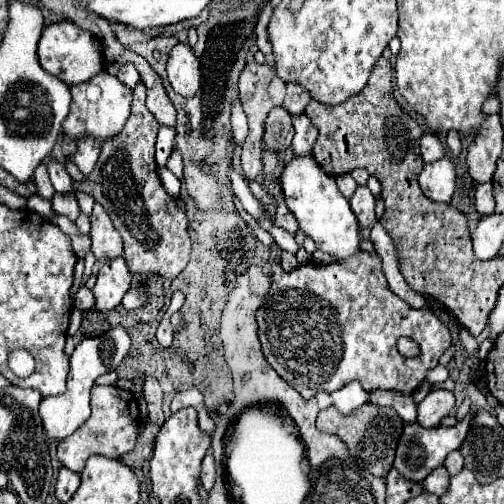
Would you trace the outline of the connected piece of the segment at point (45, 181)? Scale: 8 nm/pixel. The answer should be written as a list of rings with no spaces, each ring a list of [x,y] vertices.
[[[40,164],[36,170],[34,170],[34,184],[36,184],[36,190],[42,198],[46,200],[52,200],[52,194],[54,194],[54,188],[50,184],[50,178],[48,178],[48,172],[46,172],[46,164]]]

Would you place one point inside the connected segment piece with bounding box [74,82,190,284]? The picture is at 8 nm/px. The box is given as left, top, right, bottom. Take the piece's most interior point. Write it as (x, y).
(153, 225)

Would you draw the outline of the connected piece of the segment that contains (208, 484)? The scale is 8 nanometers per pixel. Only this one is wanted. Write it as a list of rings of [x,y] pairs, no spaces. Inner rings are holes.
[[[208,450],[208,454],[202,460],[202,472],[200,472],[200,482],[206,490],[210,490],[214,486],[214,478],[216,478],[216,468],[214,468],[214,458],[212,452]]]

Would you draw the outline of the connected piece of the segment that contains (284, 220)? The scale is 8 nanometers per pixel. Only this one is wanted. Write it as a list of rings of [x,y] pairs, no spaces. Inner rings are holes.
[[[284,202],[278,204],[278,208],[276,208],[274,226],[280,226],[280,228],[284,228],[284,230],[290,232],[290,234],[296,234],[296,230],[298,230],[298,222],[296,222],[294,214],[288,210],[288,206],[286,206]]]

